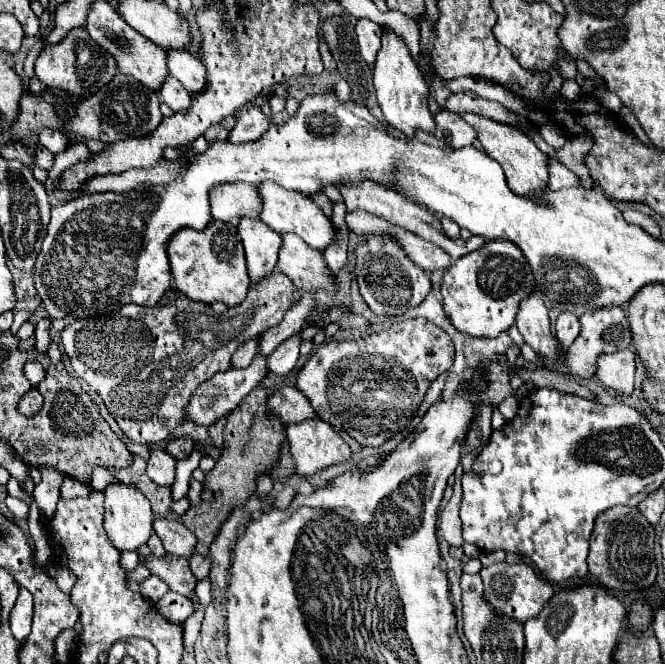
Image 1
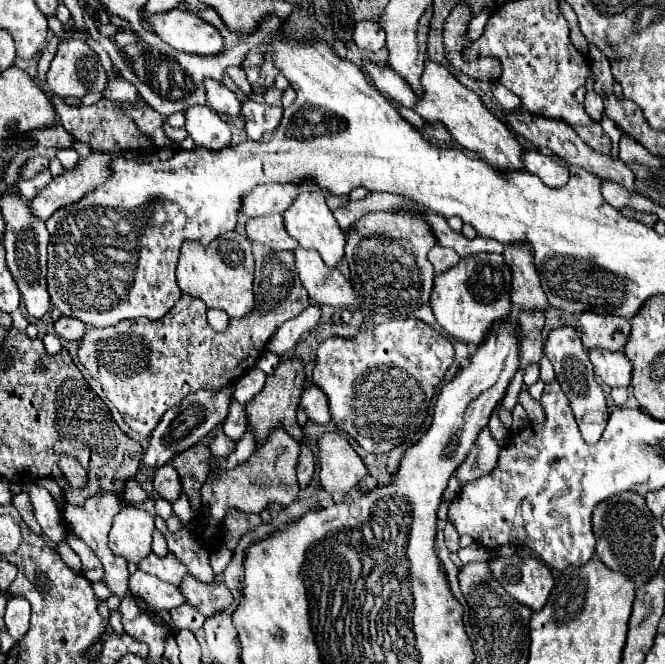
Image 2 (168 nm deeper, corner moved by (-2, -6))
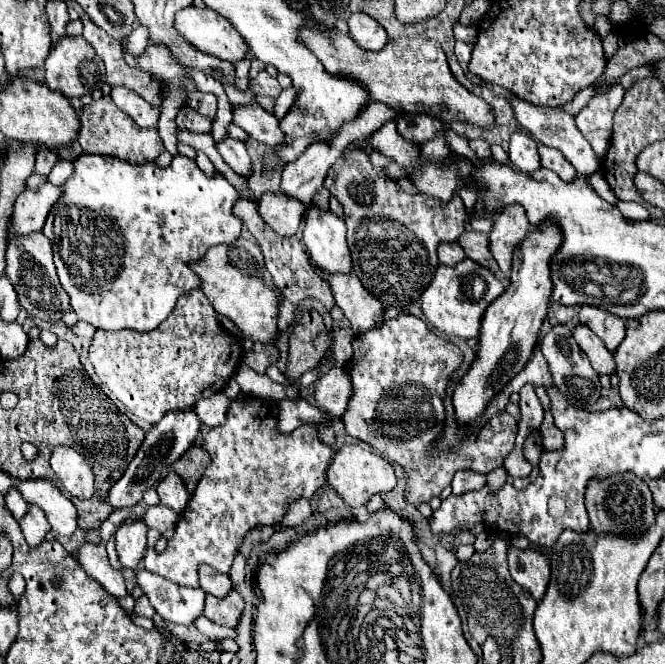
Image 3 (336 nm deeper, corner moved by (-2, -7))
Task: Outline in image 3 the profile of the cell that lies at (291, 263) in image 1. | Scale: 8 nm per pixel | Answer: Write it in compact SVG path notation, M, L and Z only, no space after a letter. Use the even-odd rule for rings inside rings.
M325 273L325 283L329 283L335 305L345 313L351 321L351 329L359 335L375 327L383 305L361 285L361 281L353 275L329 275Z

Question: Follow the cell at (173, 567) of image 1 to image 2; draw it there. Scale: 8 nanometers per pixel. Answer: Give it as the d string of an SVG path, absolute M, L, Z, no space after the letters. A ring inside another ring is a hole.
M187 576L181 582L181 588L183 594L187 594L187 602L207 618L227 610L233 602L233 596L223 580L217 580L213 584L203 584L197 582L193 576Z

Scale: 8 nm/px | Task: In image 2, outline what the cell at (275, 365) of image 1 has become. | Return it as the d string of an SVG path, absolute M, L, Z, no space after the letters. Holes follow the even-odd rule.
M253 366L247 374L243 374L243 378L239 378L233 384L231 400L247 404L255 394L259 394L263 390L263 384L265 384L265 372L259 370L257 366Z

